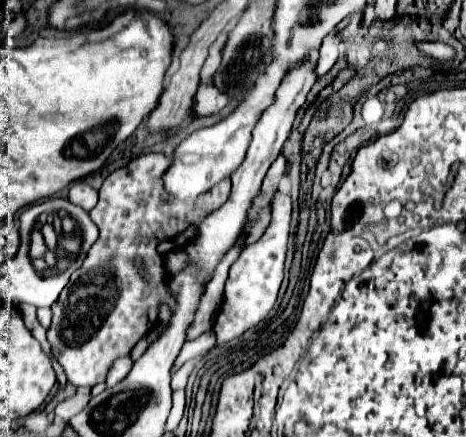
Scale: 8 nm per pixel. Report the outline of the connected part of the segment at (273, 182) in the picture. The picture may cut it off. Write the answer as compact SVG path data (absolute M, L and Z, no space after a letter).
M280 154L275 163L271 165L271 169L267 171L267 177L263 181L263 187L259 191L259 195L255 197L255 203L253 203L253 209L249 211L249 219L255 219L255 225L247 237L245 243L255 243L255 239L259 239L259 235L263 235L263 227L267 225L269 221L269 203L277 191L277 185L279 185L279 179L281 179L281 173L285 169L285 163L287 159Z

